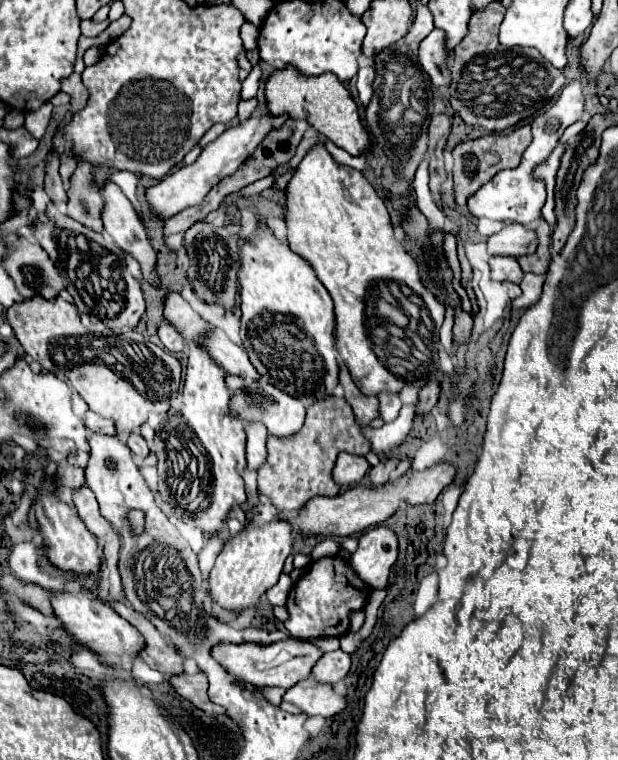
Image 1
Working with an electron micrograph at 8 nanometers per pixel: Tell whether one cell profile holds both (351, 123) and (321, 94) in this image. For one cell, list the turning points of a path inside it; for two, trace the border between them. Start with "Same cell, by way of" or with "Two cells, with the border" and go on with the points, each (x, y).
Same cell, by way of (342, 105)

